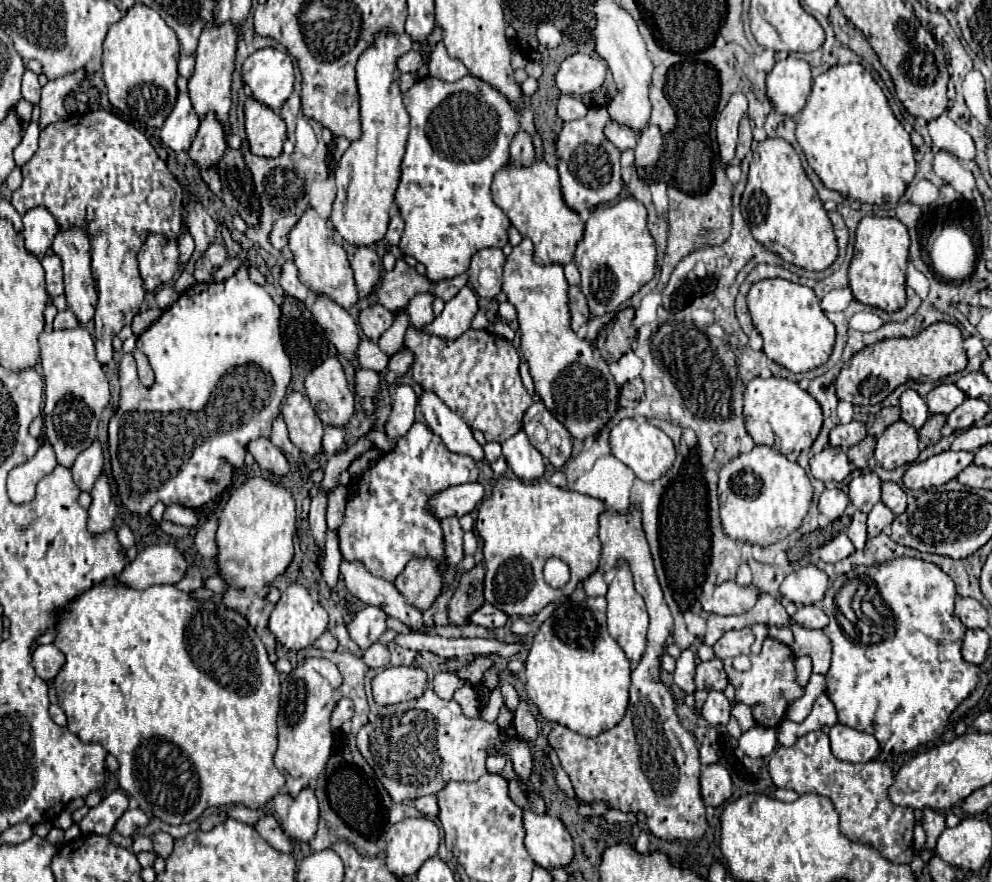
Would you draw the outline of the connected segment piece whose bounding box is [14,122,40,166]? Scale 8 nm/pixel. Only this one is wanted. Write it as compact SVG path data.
M30 122L28 128L24 130L24 138L22 138L22 142L20 142L18 148L14 150L16 166L24 166L24 164L34 156L34 152L38 150L38 134L40 134L38 124L36 124L36 122Z

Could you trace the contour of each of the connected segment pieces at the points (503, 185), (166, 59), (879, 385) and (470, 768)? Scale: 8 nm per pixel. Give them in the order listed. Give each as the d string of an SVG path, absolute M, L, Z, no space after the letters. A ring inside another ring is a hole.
M534 160L530 166L510 162L494 176L492 196L494 202L506 212L512 226L516 226L522 236L528 236L534 242L534 256L538 264L568 264L574 258L584 224L580 216L564 204L556 168L548 166L544 160Z
M136 2L104 40L102 74L110 104L124 114L128 112L132 120L160 128L176 102L178 56L180 44L174 30L156 10Z
M936 322L914 338L890 338L870 344L842 366L836 378L836 396L840 400L852 402L854 406L874 406L884 402L886 396L890 396L900 384L908 380L936 382L950 374L962 372L968 362L962 342L964 340L958 326Z
M430 688L418 700L408 700L380 708L376 720L372 724L362 726L360 732L356 734L360 754L374 768L378 780L384 784L384 788L388 790L390 798L396 804L402 804L406 800L416 800L418 796L438 794L446 784L454 780L466 780L466 782L478 780L480 776L486 774L488 748L498 738L500 738L498 724L466 718L454 700L442 700Z

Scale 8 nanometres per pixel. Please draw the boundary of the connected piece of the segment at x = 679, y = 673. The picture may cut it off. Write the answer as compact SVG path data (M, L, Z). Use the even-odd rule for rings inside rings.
M684 650L680 654L680 658L676 660L674 682L686 694L694 694L694 690L696 690L696 684L694 684L694 668L696 668L696 662L694 660L696 660L696 656L692 654L692 650Z

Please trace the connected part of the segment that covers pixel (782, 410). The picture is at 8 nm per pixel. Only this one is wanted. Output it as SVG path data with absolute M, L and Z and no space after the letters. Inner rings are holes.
M754 378L744 390L744 422L746 432L756 444L766 444L784 456L808 450L822 426L820 404L804 392L796 382L784 378Z

